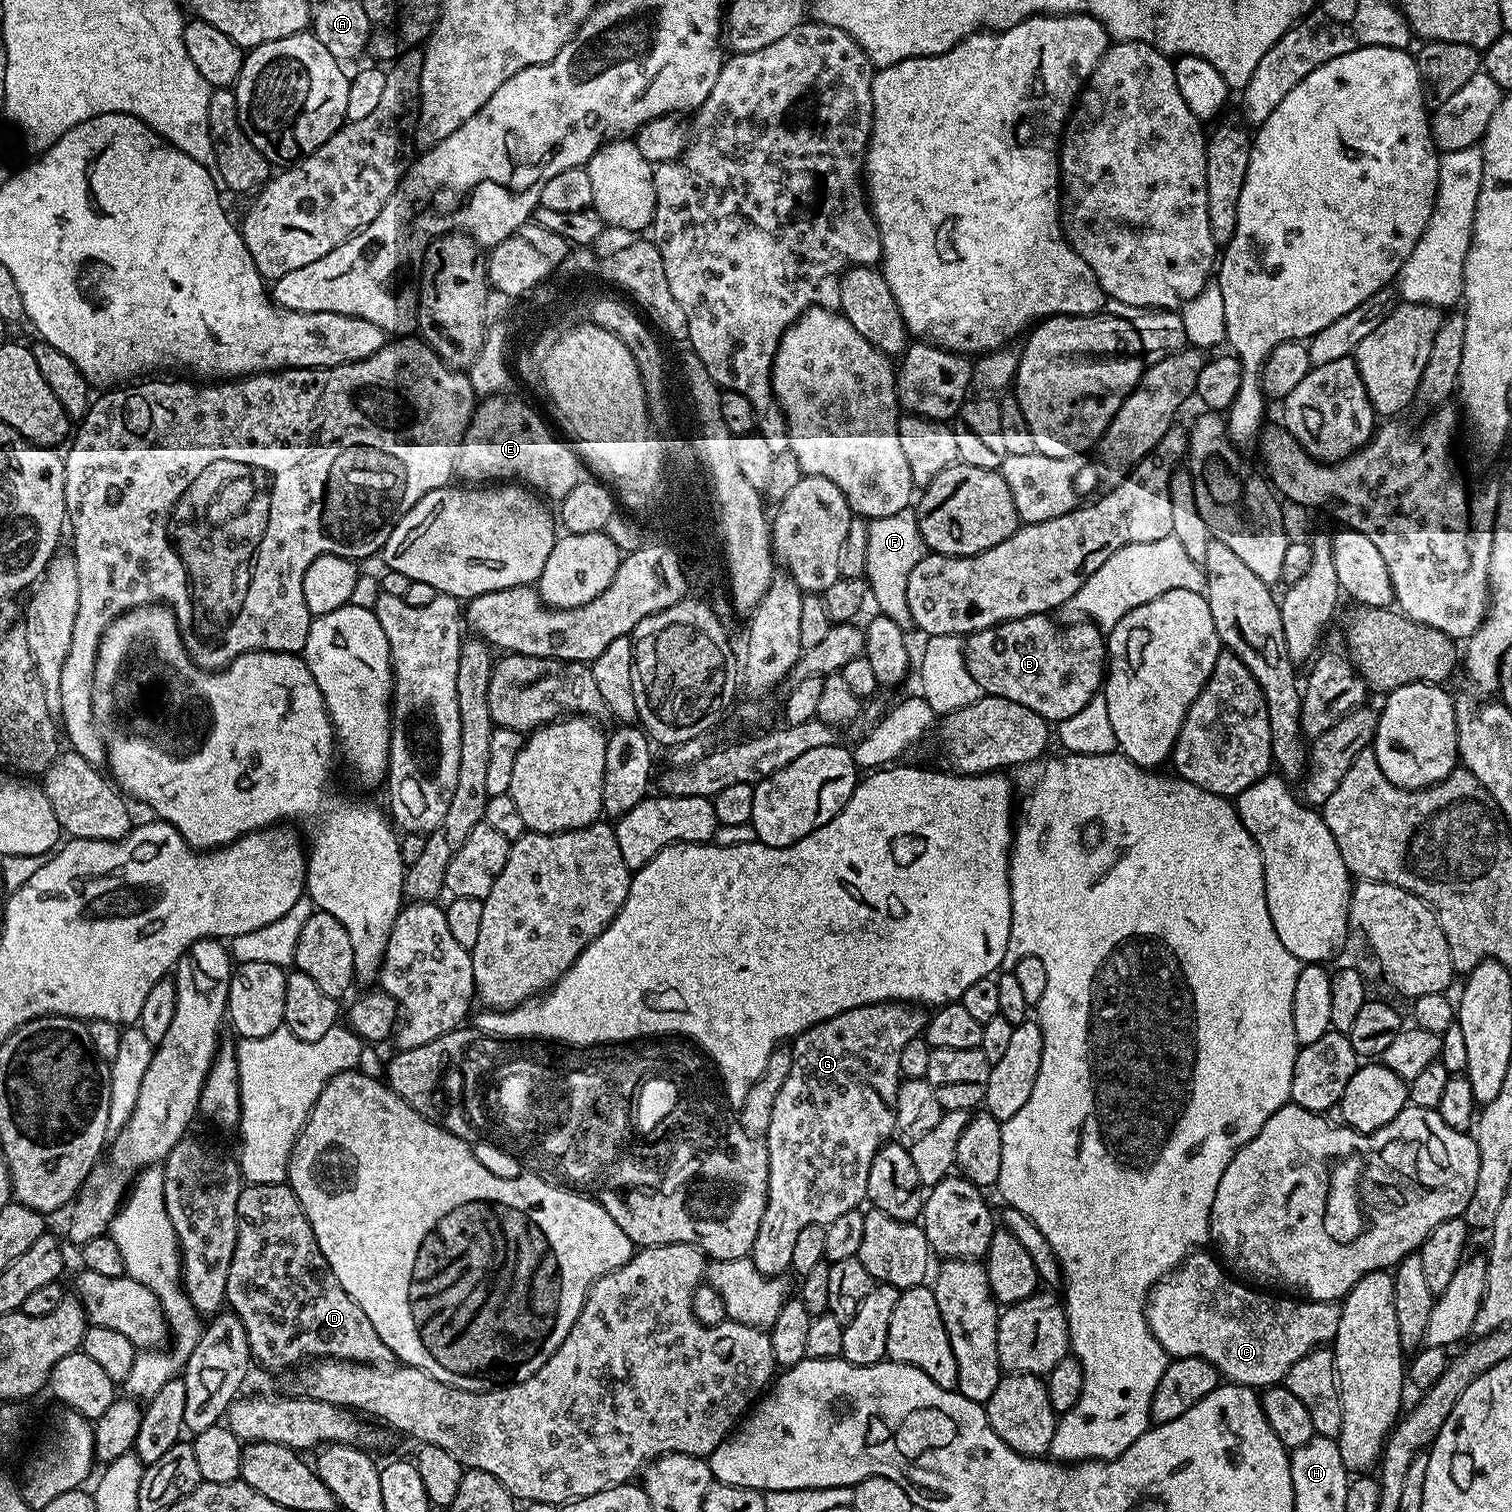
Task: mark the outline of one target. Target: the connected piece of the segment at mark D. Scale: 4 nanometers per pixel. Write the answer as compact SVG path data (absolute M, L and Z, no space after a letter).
M287 1183L241 1187L236 1203L236 1245L224 1295L227 1307L245 1327L251 1355L268 1368L299 1365L309 1358L357 1362L389 1359L388 1347L378 1338L378 1330L370 1326L370 1318L334 1278L334 1270L330 1270Z

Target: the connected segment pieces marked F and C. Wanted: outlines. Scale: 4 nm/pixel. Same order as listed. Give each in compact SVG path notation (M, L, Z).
M907 508L887 518L869 521L865 575L870 596L873 602L875 600L881 615L889 617L898 627L905 630L913 625L909 603L906 600L906 582L910 578L910 571L914 570L914 566L927 554L913 509Z
M1204 1250L1193 1251L1175 1271L1153 1284L1144 1306L1144 1317L1148 1319L1150 1330L1169 1357L1205 1359L1216 1367L1225 1381L1263 1390L1269 1386L1279 1385L1287 1376L1290 1366L1298 1362L1298 1358L1335 1341L1340 1322L1339 1303L1289 1298L1284 1294L1267 1296L1264 1293L1267 1291L1257 1290L1241 1282L1235 1275L1229 1274L1225 1265L1215 1255L1207 1256L1200 1251Z

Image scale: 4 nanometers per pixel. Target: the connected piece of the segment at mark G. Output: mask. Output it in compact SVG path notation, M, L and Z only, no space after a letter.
M889 1002L879 1005L880 1028L872 1024L873 1005L858 1006L854 1010L846 1010L829 1020L818 1022L813 1028L806 1029L801 1036L795 1037L791 1045L792 1065L790 1074L786 1074L786 1082L782 1082L782 1090L778 1090L778 1098L774 1098L774 1110L770 1118L770 1126L766 1133L766 1143L769 1152L769 1190L766 1210L762 1214L762 1226L758 1226L758 1238L754 1238L750 1258L756 1263L758 1269L764 1276L773 1278L779 1277L782 1271L789 1269L794 1254L794 1238L802 1231L802 1226L811 1224L828 1225L847 1212L855 1212L865 1203L868 1195L868 1179L870 1178L870 1166L874 1162L877 1152L893 1139L892 1132L897 1131L896 1126L896 1103L898 1102L898 1090L902 1075L900 1073L899 1063L902 1057L902 1050L905 1049L906 1042L910 1038L921 1035L924 1031L926 1016L919 1007L913 1006L908 1002Z

